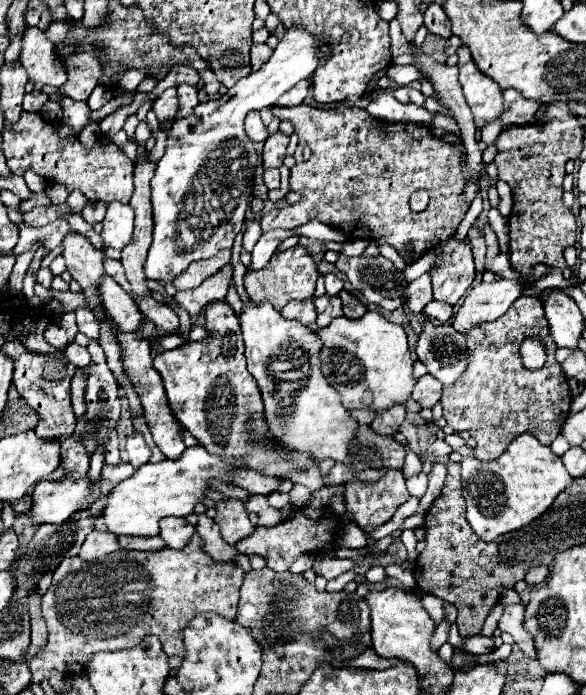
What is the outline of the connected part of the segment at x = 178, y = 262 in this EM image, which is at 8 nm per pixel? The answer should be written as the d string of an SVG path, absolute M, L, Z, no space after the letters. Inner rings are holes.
M293 24L291 28L287 28L287 34L279 40L271 60L263 64L259 72L253 72L251 76L241 78L219 100L209 100L205 104L199 104L191 116L175 120L173 128L167 132L165 156L157 162L157 170L151 180L155 228L153 228L153 244L145 260L145 276L149 280L173 282L181 272L189 268L191 262L211 258L219 250L233 246L235 236L239 234L245 220L245 210L253 192L253 174L257 166L255 146L243 130L245 116L251 110L273 106L281 94L285 94L303 78L309 78L319 66L319 62L327 56L331 56L331 48L321 36L311 34L309 30Z

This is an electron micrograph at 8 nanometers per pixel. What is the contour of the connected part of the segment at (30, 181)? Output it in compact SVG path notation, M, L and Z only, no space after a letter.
M27 170L23 178L25 178L25 182L27 182L27 186L29 186L31 192L43 192L45 186L47 186L45 180L43 180L39 174L35 174L33 170Z

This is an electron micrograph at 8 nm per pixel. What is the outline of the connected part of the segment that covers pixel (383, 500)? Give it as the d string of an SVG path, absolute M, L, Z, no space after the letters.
M389 470L375 484L365 484L359 480L347 482L345 490L345 506L355 514L355 522L365 532L373 532L381 524L389 522L407 498L409 492L399 470Z

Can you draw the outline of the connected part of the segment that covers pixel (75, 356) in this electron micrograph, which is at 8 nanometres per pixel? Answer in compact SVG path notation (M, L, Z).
M71 342L71 344L65 348L65 356L67 356L71 362L75 362L77 368L83 368L83 366L87 366L87 364L91 362L87 348L85 348L85 346L79 346L77 342Z

